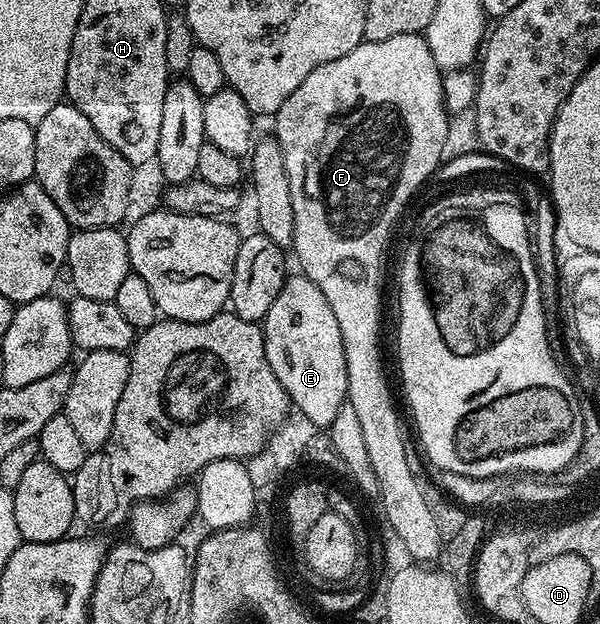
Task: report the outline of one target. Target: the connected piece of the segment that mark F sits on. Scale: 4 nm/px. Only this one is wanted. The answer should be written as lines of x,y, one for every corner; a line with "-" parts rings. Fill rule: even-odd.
404,33
396,37
388,37
388,41
376,41
367,43
365,41
358,44
356,49
344,53
344,57
336,57
336,61
328,61
300,85
296,85
296,93
280,105
280,109
273,116
274,122
273,134
278,140
282,156
284,157
284,169
288,173
288,189
292,197
292,213
294,214
294,241
292,244
292,255
298,258
301,274
309,277
314,284
324,293
328,305
332,305
332,314
336,317
336,325
340,325
340,337
344,345
344,361
346,362
346,372
348,373
348,385
346,386
346,398
348,406
355,410
356,418
360,421
360,429
364,436
364,449
368,449
368,461
372,461
372,473
376,473
376,490
380,492
382,501
380,506
385,521
390,522
392,530
398,534
398,539
402,542
402,547
411,555
411,560
419,564
426,565
443,554
444,542
440,533
436,531
435,520
427,508
423,495
421,495
418,479
412,477
412,472
408,466
408,444
406,444
406,435
402,432
402,419
398,416
398,407
394,404
394,395
390,392
390,383
386,380
386,371
382,368
382,254
386,251
386,242
390,239
390,230
394,227
394,222
398,219
398,214
406,207
406,202
413,200
417,196
420,185
431,173
438,168
439,163
443,162
446,151
446,138
450,135
451,116
446,110
444,93
442,92
443,72
436,65
432,53
426,44
425,34

